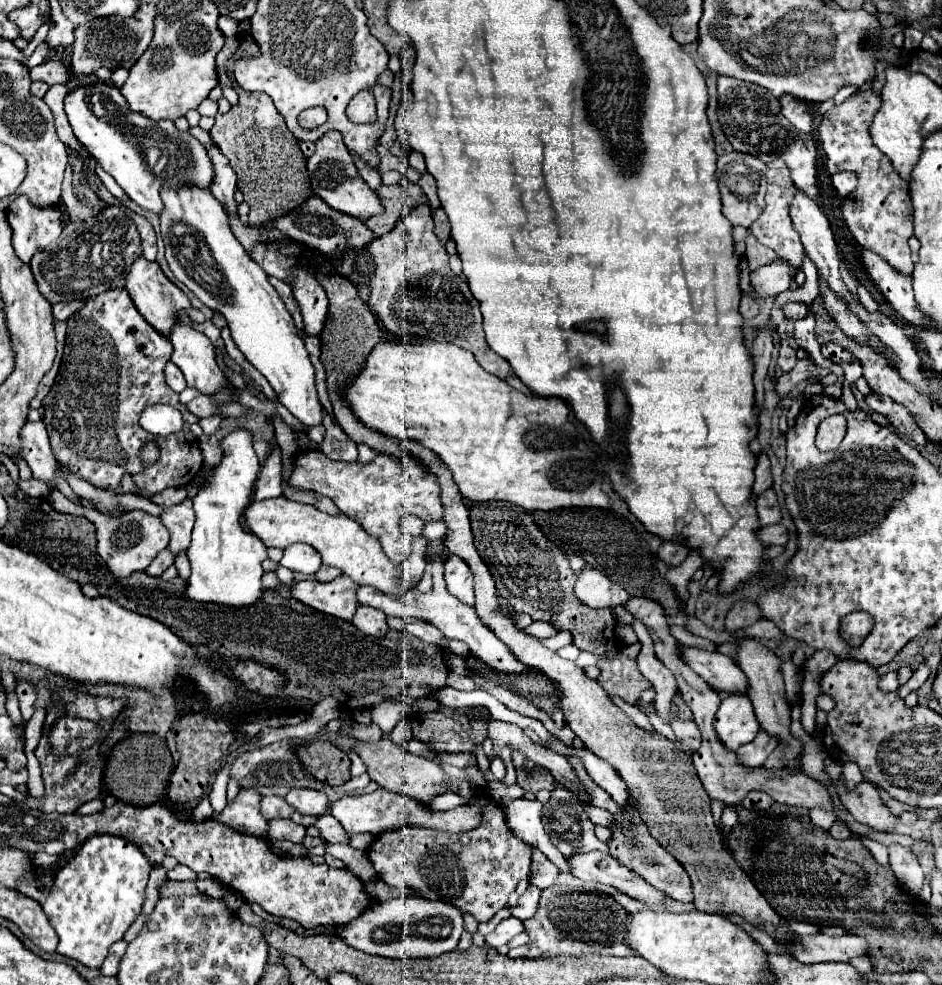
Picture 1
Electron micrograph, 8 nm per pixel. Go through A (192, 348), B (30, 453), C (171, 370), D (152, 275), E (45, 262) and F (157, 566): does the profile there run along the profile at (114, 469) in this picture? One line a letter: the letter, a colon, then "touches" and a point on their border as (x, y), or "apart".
A: touches (171, 346)
B: touches (49, 441)
C: touches (166, 382)
D: touches (142, 315)
E: touches (104, 291)
F: apart

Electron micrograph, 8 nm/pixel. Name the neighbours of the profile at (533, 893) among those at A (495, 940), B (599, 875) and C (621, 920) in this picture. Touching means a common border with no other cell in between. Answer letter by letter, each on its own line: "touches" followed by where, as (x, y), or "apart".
A: touches (517, 917)
B: apart
C: touches (537, 909)

